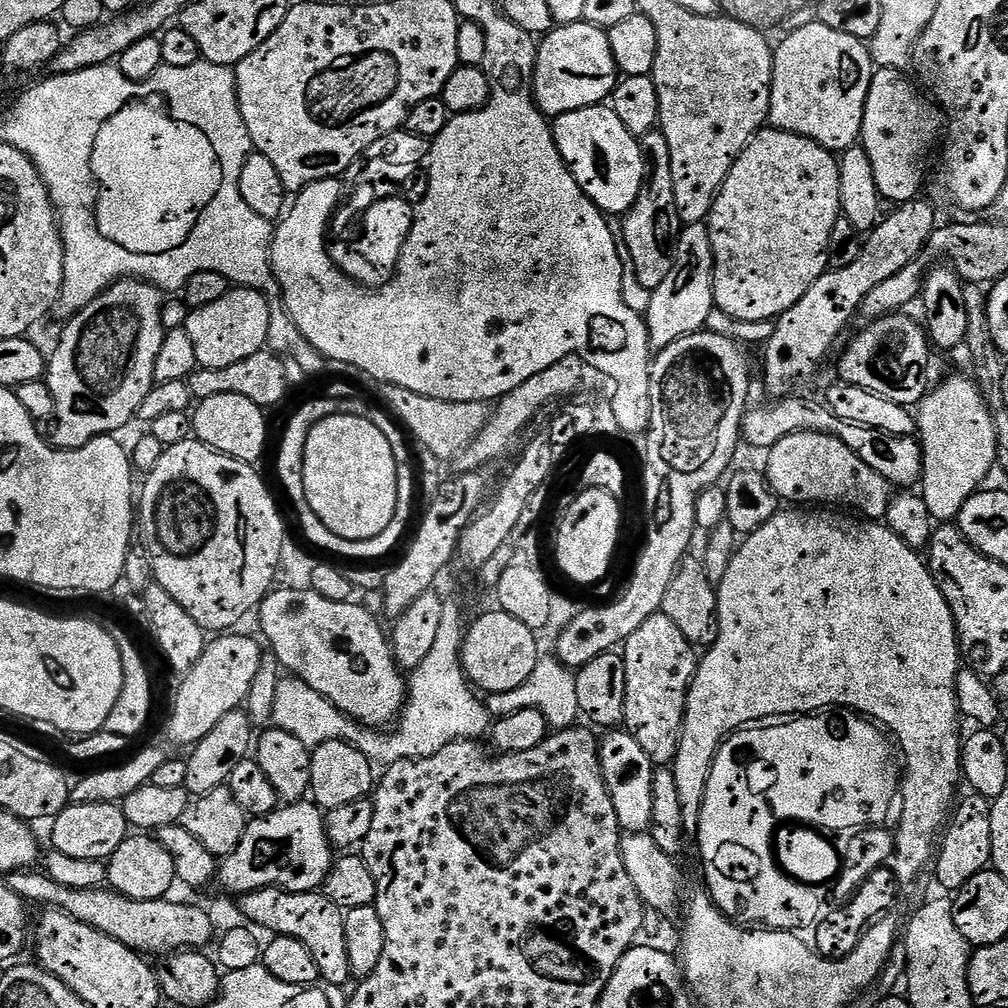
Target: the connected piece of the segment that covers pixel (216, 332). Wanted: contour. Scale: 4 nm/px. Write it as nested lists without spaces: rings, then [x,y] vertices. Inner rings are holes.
[[[233,287],[226,298],[218,298],[218,302],[210,306],[191,309],[187,314],[188,321],[183,321],[182,327],[194,342],[200,368],[234,366],[234,362],[250,358],[250,354],[261,351],[268,343],[268,331],[272,325],[268,298],[252,288]]]

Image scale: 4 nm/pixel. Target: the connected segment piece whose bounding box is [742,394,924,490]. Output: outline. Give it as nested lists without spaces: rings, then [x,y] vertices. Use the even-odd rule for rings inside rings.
[[[793,394],[777,402],[768,402],[765,408],[753,407],[745,411],[742,425],[742,436],[756,448],[767,450],[773,448],[782,438],[795,432],[821,432],[827,436],[837,436],[870,470],[878,470],[882,478],[888,480],[889,485],[900,490],[908,490],[921,483],[924,474],[924,449],[916,436],[899,436],[886,434],[882,430],[874,430],[870,426],[855,424],[849,420],[838,418],[828,407],[827,403],[807,400],[804,394]],[[897,484],[897,485],[896,485]],[[916,484],[916,485],[912,485]]]

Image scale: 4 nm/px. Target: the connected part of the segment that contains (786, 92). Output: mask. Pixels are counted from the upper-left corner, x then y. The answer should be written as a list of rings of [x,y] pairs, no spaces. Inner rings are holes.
[[[819,22],[794,29],[774,48],[768,124],[810,138],[833,154],[857,147],[873,71],[865,41]]]

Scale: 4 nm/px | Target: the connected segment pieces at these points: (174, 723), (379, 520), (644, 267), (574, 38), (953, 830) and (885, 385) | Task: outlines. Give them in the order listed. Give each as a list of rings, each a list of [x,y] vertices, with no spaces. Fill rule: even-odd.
[[[216,634],[205,643],[202,658],[198,658],[196,665],[183,675],[180,689],[176,692],[176,701],[172,704],[172,717],[168,720],[168,740],[172,744],[196,745],[199,740],[206,738],[219,720],[226,718],[226,714],[237,711],[247,701],[250,686],[258,675],[265,653],[260,649],[261,641],[252,636],[232,636],[236,634]]]
[[[338,415],[326,418],[310,430],[310,438],[306,438],[304,451],[304,485],[306,486],[307,507],[312,516],[322,518],[324,525],[344,540],[369,540],[394,518],[394,510],[398,502],[398,474],[396,473],[396,455],[382,430],[378,430],[376,420],[367,415]]]
[[[657,130],[639,137],[639,141],[640,149],[644,151],[646,175],[638,194],[638,202],[622,217],[622,242],[637,282],[645,288],[653,289],[666,282],[666,277],[676,264],[676,247],[680,241],[682,225],[678,206],[674,202],[674,174],[670,174],[670,146],[666,142],[666,134]]]
[[[590,22],[565,24],[553,27],[539,41],[536,49],[536,79],[534,95],[536,105],[549,118],[566,114],[570,110],[582,110],[595,104],[604,104],[611,97],[618,83],[618,69],[615,62],[614,50],[610,48],[610,38],[607,31]]]
[[[968,794],[963,800],[964,797],[955,805],[934,856],[936,880],[948,894],[959,892],[970,878],[974,878],[974,874],[985,871],[992,862],[992,801],[975,794]]]
[[[889,314],[880,320],[865,323],[864,329],[853,338],[840,360],[839,379],[854,388],[864,388],[867,392],[878,394],[890,402],[898,402],[905,406],[919,405],[920,401],[936,387],[936,360],[932,357],[934,351],[930,343],[925,325],[919,319],[911,320],[908,314]]]

